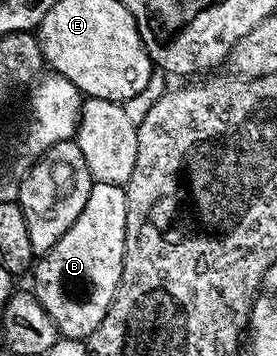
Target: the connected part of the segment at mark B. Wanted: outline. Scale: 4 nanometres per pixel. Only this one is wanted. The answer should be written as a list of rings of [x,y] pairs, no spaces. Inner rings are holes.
[[[94,182],[79,220],[63,232],[55,248],[36,259],[31,290],[56,324],[60,337],[87,340],[107,316],[123,272],[126,228],[125,187]]]

